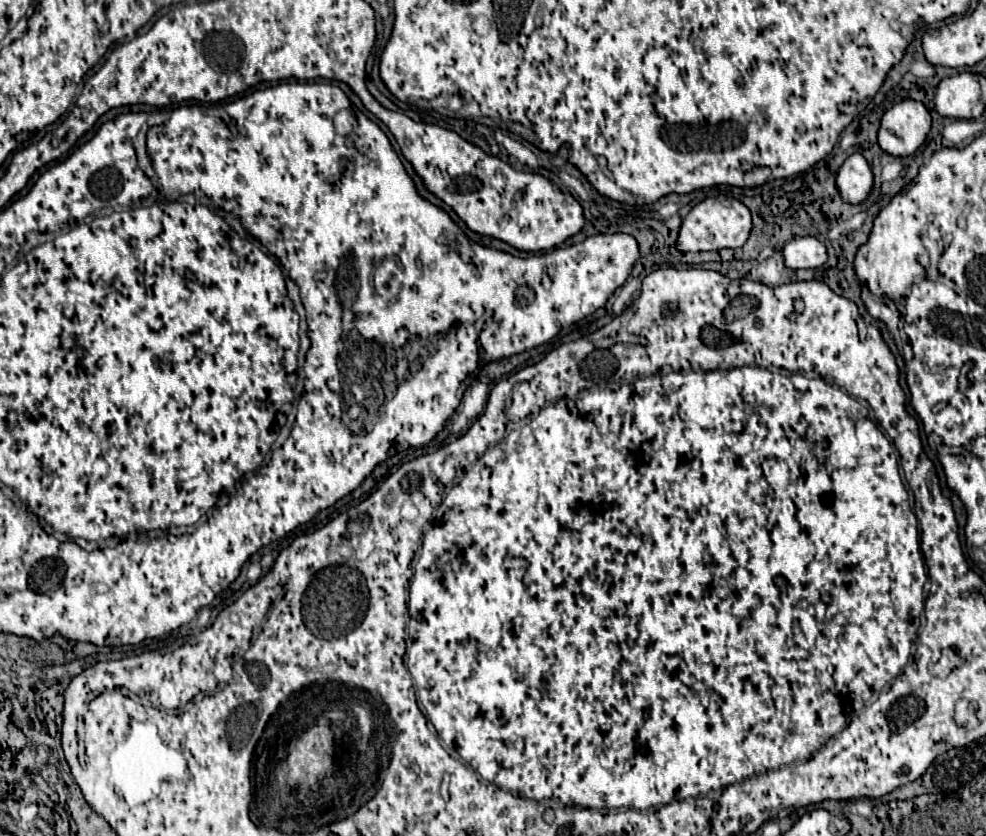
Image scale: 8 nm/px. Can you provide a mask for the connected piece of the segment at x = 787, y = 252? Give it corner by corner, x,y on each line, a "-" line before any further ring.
797,237
783,247
785,267
789,269
817,269
827,261
825,245
815,237

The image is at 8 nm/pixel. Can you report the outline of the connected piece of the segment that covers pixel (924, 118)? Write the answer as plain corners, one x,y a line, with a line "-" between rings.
913,99
895,103
881,117
879,147
895,157
907,157
919,149
931,129
927,107

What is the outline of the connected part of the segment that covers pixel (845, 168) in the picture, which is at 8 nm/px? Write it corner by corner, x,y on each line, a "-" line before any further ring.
861,153
849,155
845,163
839,167
835,183
845,201
855,205
861,203
873,187
873,173
865,157

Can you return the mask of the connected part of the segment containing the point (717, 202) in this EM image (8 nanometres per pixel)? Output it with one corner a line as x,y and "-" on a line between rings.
707,197
695,205
683,219
677,249
679,251
713,251
713,249
737,249
743,247
751,231
751,213
739,199
727,197

